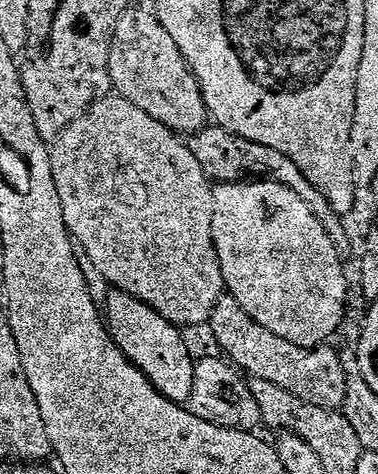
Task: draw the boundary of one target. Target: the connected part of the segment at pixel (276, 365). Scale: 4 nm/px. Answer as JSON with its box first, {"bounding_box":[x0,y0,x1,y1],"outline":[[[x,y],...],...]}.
{"bounding_box":[210,294,347,410],"outline":[[[228,294],[219,298],[217,307],[211,313],[210,323],[220,351],[244,373],[269,380],[269,384],[277,384],[279,390],[297,396],[297,400],[305,400],[305,404],[317,404],[317,408],[330,410],[342,407],[347,391],[347,371],[341,364],[338,351],[332,345],[293,344],[263,328],[241,308],[235,297]]]}

